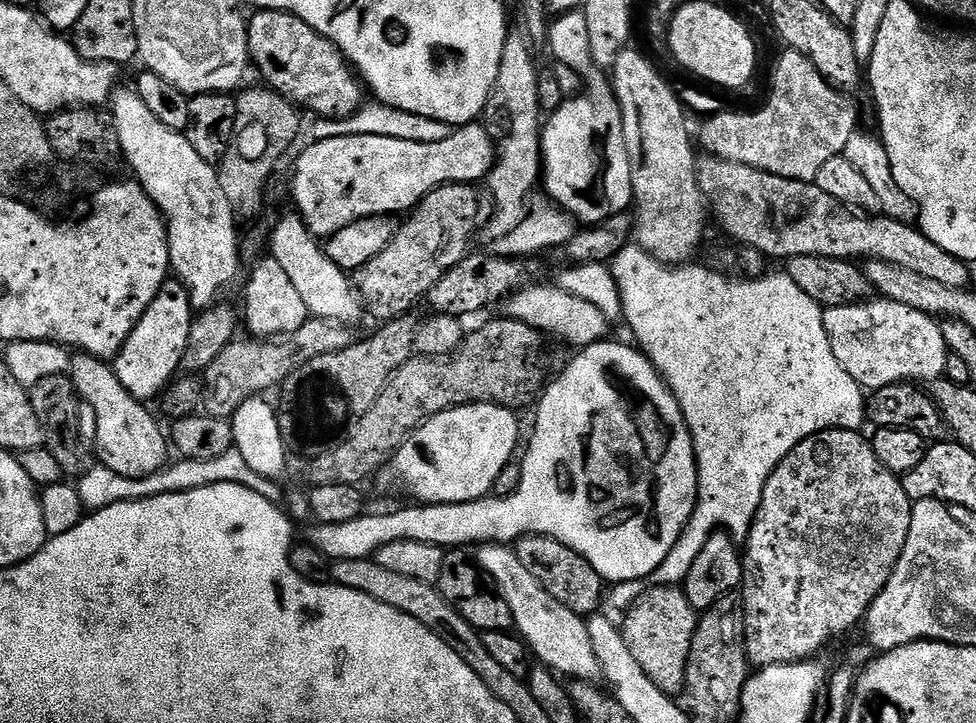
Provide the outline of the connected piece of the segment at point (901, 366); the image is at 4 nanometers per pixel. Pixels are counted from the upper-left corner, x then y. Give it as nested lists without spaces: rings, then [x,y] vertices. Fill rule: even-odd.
[[[872,298],[859,304],[830,308],[825,311],[824,325],[830,338],[830,350],[834,350],[836,364],[842,366],[842,370],[846,370],[846,374],[850,374],[850,378],[854,378],[854,382],[858,382],[865,390],[905,382],[931,382],[944,376],[946,358],[950,353],[942,338],[939,323],[918,310],[910,310],[910,306],[902,306],[902,302]]]

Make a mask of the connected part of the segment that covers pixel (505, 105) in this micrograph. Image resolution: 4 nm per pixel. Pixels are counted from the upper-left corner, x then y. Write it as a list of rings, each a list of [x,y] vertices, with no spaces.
[[[509,35],[508,41],[504,43],[498,78],[482,113],[486,127],[496,142],[496,164],[486,177],[486,185],[492,191],[491,203],[494,205],[494,211],[486,224],[486,232],[488,228],[493,241],[510,234],[524,221],[530,211],[528,195],[535,184],[537,187],[542,176],[542,113],[538,102],[540,72],[536,68],[535,58],[532,57],[533,45],[527,35],[519,35]]]

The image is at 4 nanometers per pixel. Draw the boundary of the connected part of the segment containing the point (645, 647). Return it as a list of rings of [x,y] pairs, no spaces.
[[[652,586],[633,602],[622,616],[622,631],[630,654],[646,670],[650,682],[666,695],[679,697],[686,682],[686,662],[696,633],[698,613],[690,606],[686,594],[676,586]]]

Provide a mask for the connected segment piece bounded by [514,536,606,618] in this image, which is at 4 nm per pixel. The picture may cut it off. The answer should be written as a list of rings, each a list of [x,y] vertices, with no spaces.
[[[521,536],[514,547],[518,562],[522,562],[522,566],[534,574],[534,578],[538,578],[542,590],[546,590],[550,598],[558,598],[562,606],[585,618],[599,609],[596,607],[600,599],[606,596],[606,581],[600,577],[598,570],[594,570],[594,566],[590,566],[590,562],[586,562],[586,558],[582,558],[582,554],[549,536]]]

